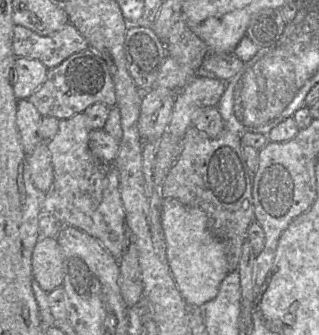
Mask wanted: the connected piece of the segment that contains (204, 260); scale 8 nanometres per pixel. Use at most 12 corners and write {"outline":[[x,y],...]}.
{"outline":[[165,198],[166,258],[199,309],[229,273],[206,214]]}

